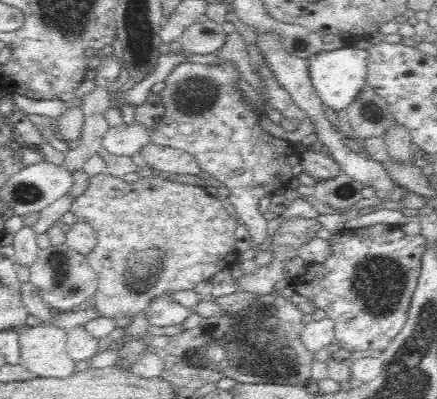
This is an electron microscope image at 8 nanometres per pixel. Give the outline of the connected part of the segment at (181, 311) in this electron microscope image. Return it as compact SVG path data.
M171 294L155 297L147 306L145 316L149 326L177 326L187 318L191 312L177 302Z

